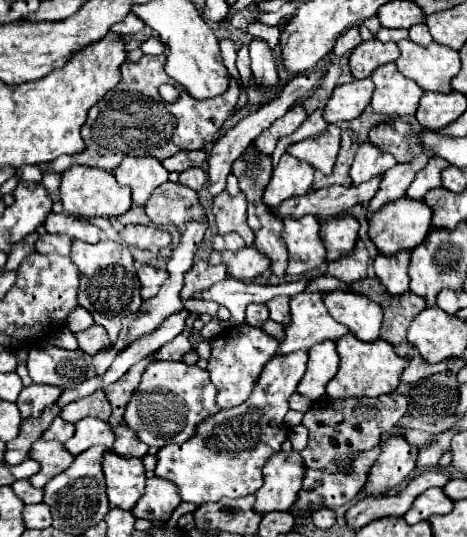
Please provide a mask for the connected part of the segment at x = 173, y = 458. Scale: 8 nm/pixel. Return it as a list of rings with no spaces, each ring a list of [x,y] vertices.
[[[289,354],[289,358],[271,358],[269,364],[265,364],[265,370],[261,372],[257,386],[253,388],[251,396],[247,402],[219,410],[217,414],[205,418],[195,426],[195,434],[183,442],[183,444],[173,444],[173,446],[163,446],[157,452],[157,468],[155,476],[169,480],[177,486],[179,496],[183,502],[193,502],[193,504],[205,504],[205,502],[217,502],[221,498],[241,498],[247,494],[253,494],[255,490],[261,488],[263,484],[263,466],[269,460],[269,456],[277,454],[281,450],[281,444],[287,438],[289,428],[283,422],[283,416],[289,410],[289,396],[295,392],[307,364],[307,354]]]

